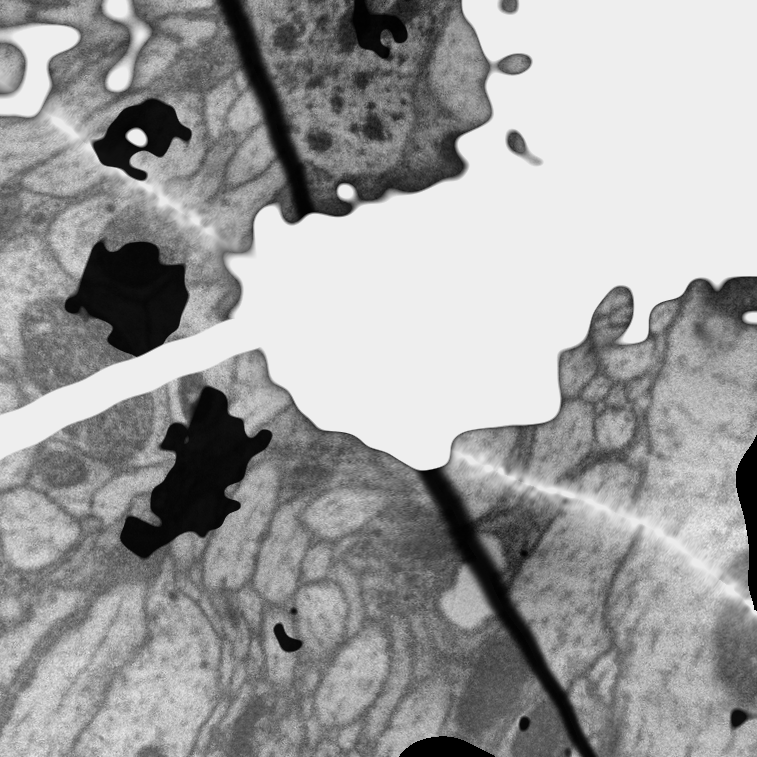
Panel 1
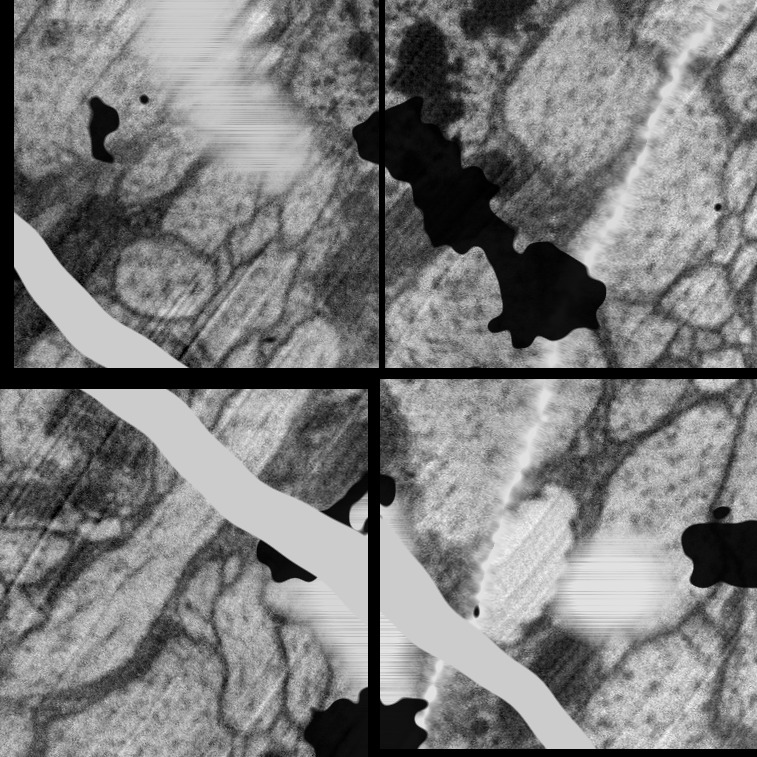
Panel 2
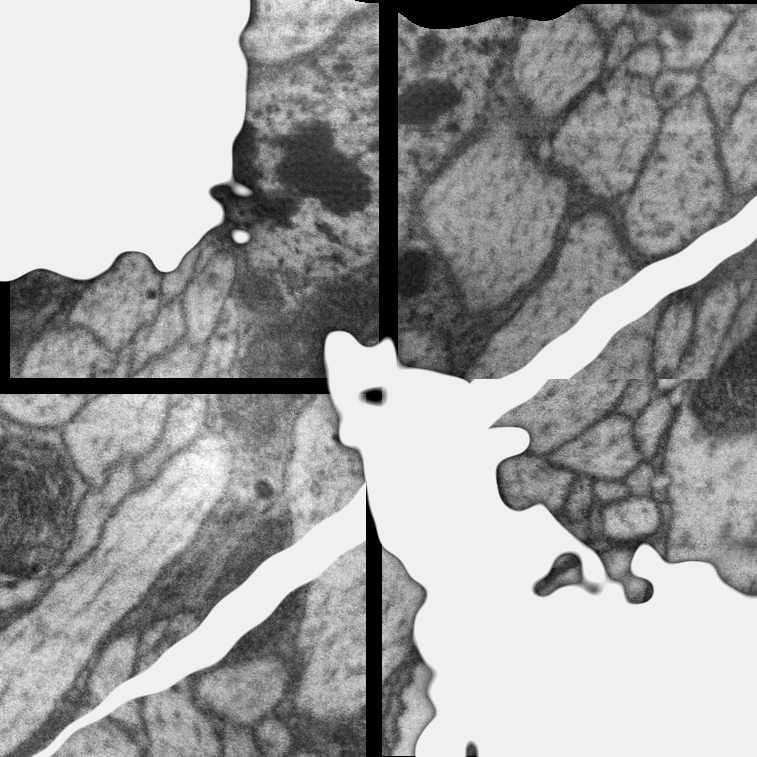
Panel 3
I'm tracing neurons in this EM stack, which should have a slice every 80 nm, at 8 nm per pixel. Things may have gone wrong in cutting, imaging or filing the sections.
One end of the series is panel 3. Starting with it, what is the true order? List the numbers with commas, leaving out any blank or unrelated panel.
3, 2, 1

